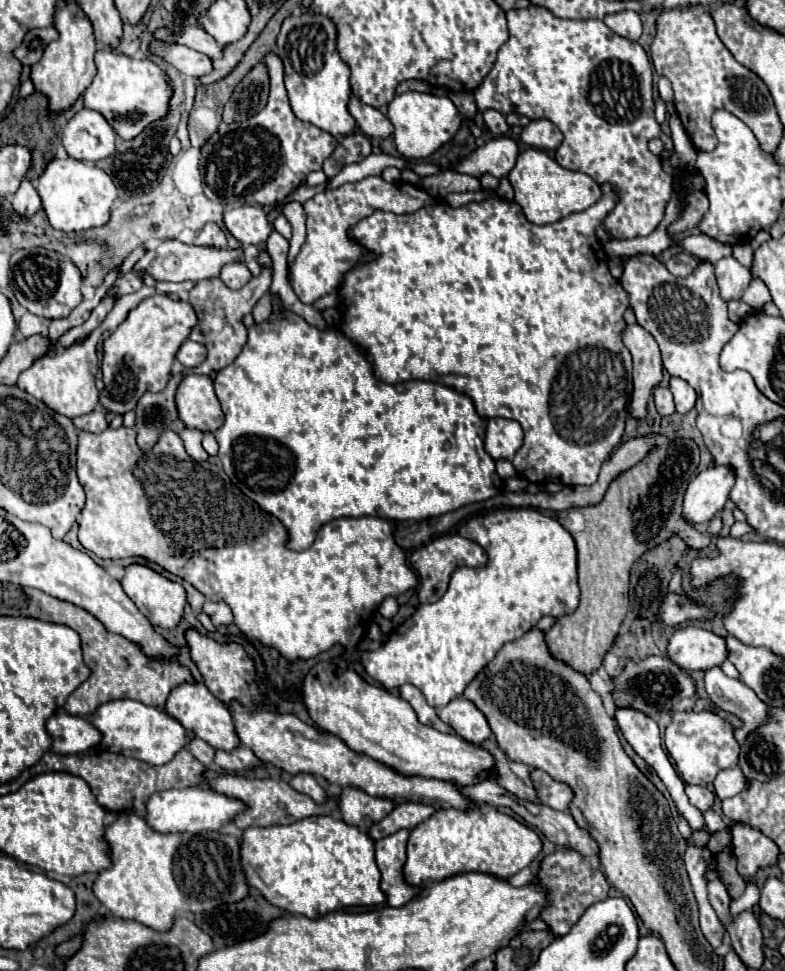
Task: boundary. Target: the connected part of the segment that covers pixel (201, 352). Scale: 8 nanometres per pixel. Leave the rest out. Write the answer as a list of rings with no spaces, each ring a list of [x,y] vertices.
[[[187,339],[181,347],[179,347],[179,351],[177,351],[177,359],[185,365],[185,367],[195,367],[195,365],[199,365],[203,359],[205,359],[205,347],[201,345],[201,343],[195,343],[195,341],[191,341],[191,339]]]

